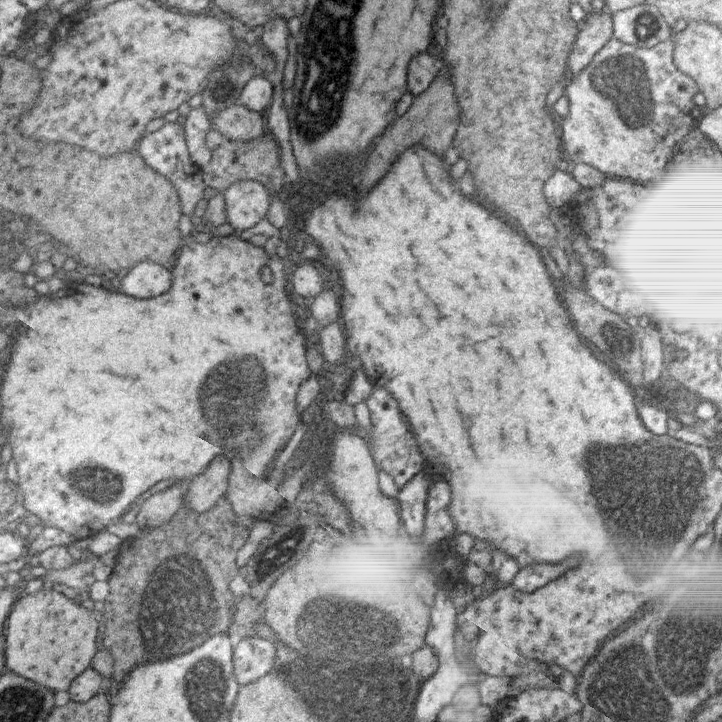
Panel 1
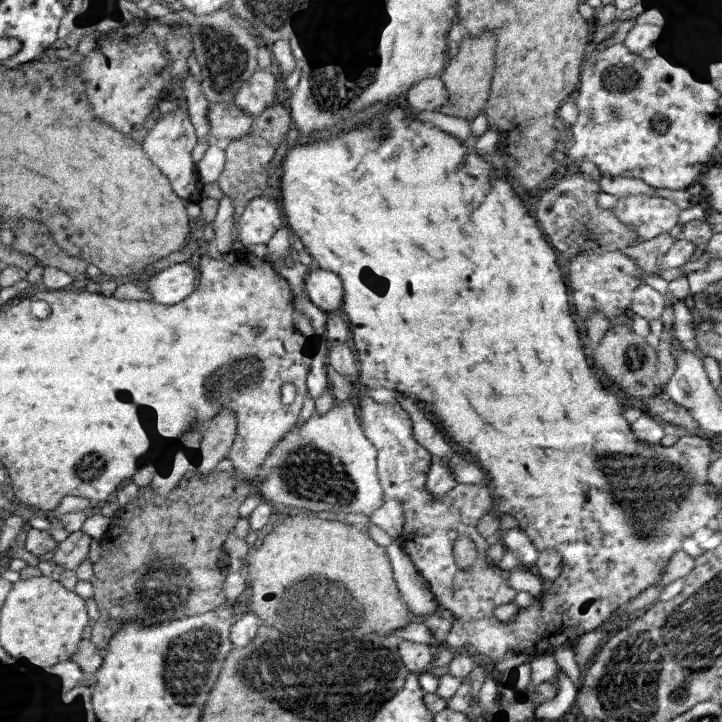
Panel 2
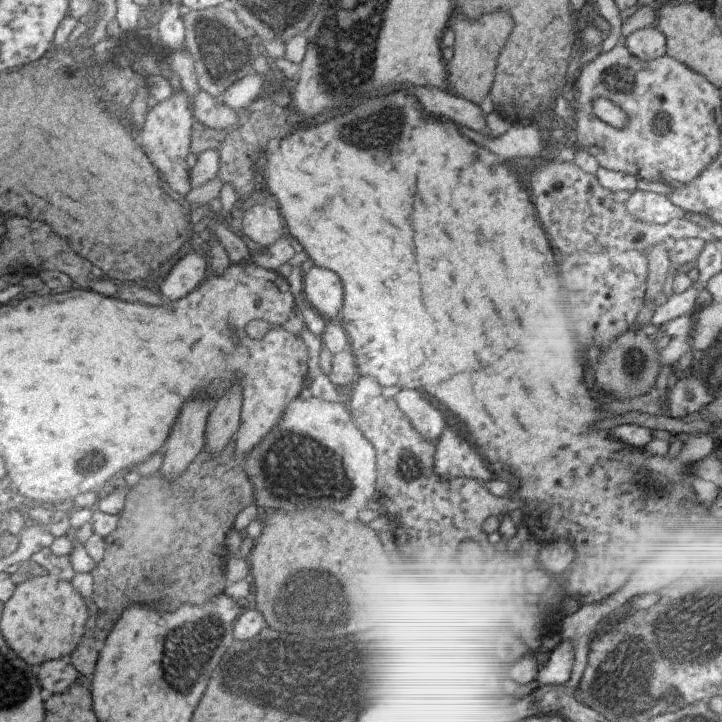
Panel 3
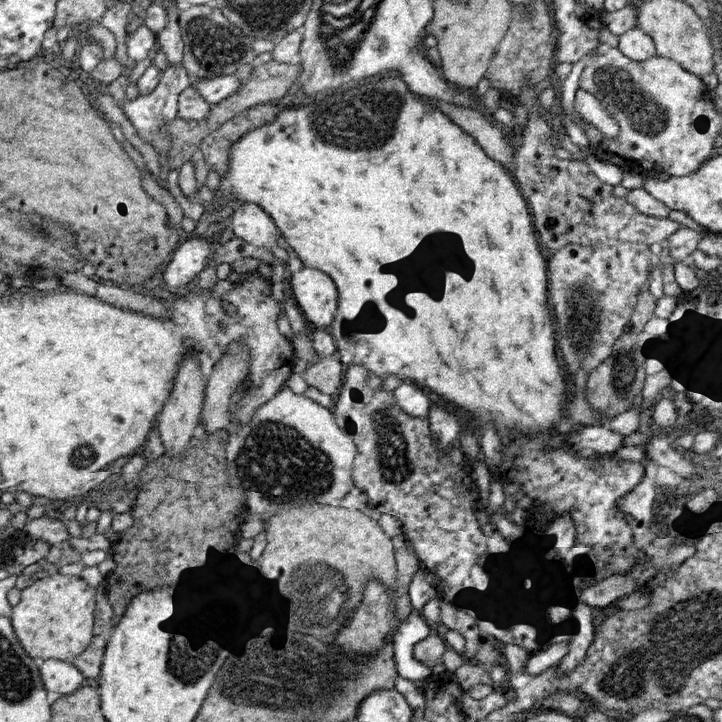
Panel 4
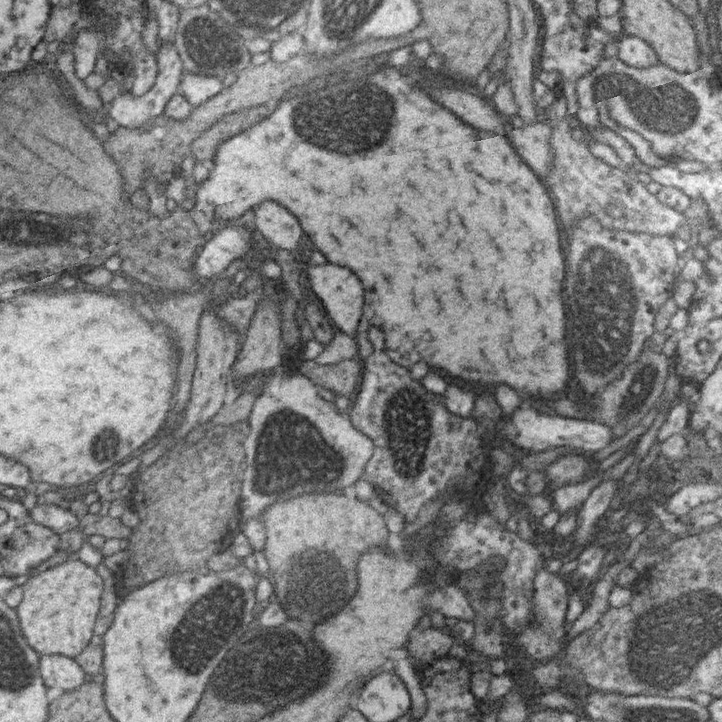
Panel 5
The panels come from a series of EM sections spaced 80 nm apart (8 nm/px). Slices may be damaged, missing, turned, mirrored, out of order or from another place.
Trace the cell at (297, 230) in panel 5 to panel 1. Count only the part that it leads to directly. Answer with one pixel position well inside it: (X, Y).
(246, 203)

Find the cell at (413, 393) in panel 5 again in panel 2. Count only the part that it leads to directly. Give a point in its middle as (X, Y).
(430, 525)

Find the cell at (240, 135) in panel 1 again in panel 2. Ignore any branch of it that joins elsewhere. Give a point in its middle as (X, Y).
(225, 120)

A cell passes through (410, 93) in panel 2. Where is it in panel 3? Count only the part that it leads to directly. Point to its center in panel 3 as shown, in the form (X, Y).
(464, 113)

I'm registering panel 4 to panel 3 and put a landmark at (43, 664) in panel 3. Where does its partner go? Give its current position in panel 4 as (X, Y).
(52, 664)

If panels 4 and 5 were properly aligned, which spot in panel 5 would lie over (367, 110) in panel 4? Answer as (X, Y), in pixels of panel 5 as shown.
(363, 114)

